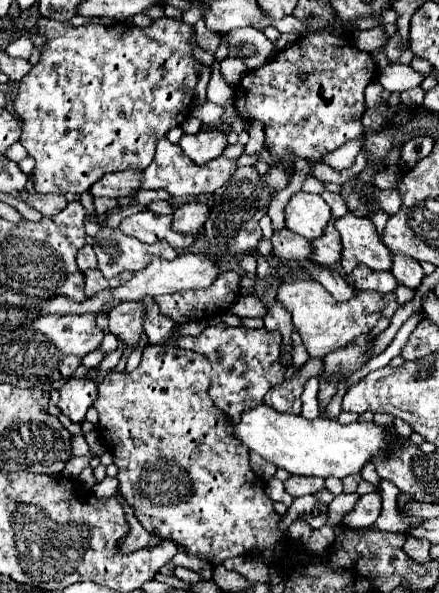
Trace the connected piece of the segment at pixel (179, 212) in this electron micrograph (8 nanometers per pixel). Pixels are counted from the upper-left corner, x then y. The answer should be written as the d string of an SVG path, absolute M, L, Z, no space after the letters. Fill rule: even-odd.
M186 203L174 211L172 229L182 235L194 235L208 217L208 207L204 203Z

